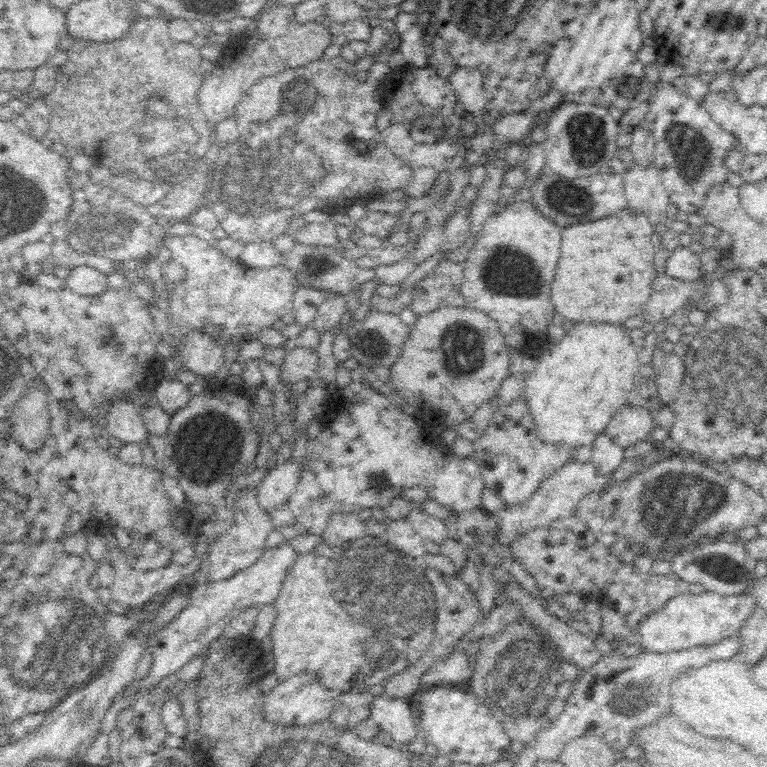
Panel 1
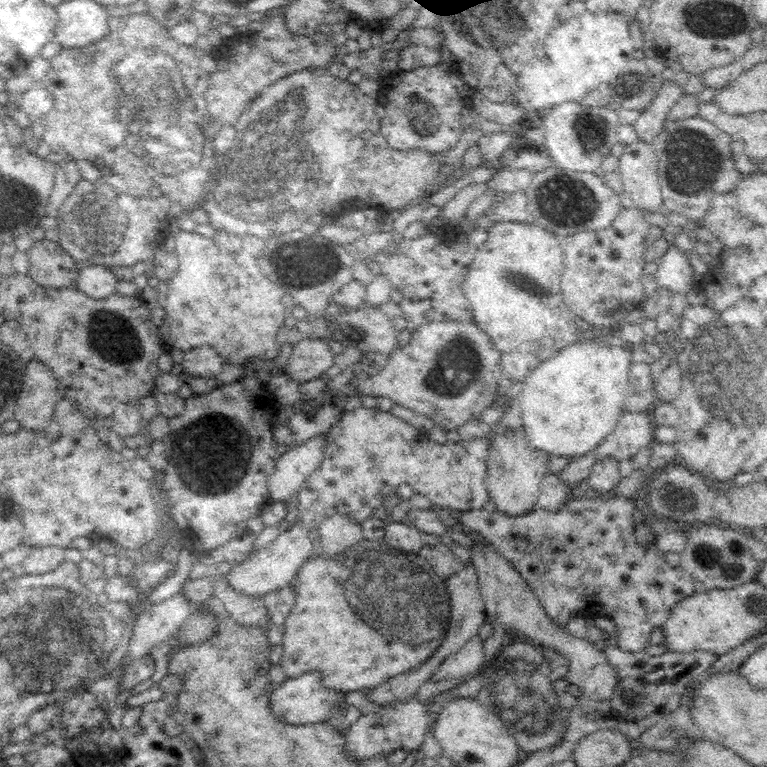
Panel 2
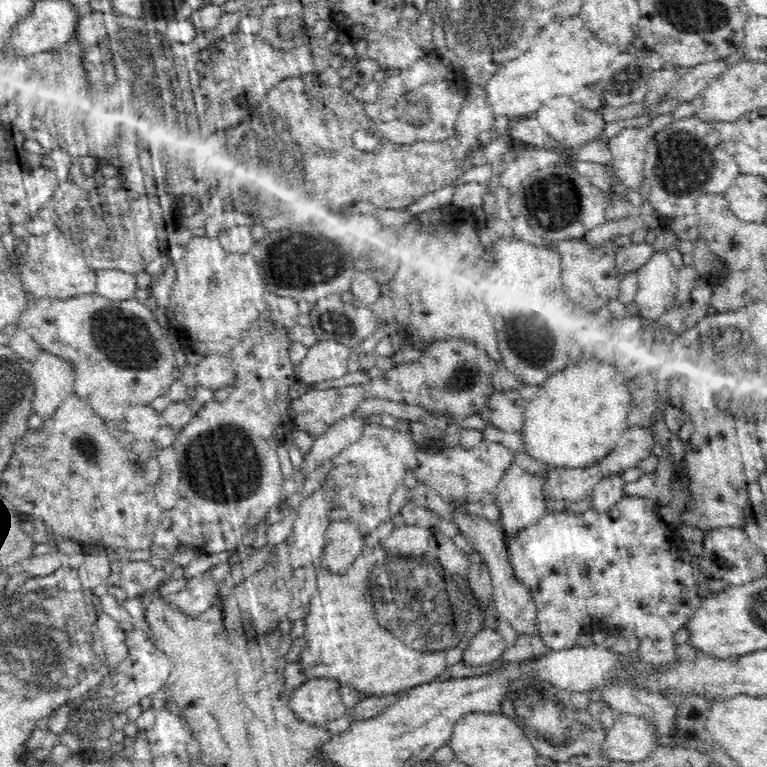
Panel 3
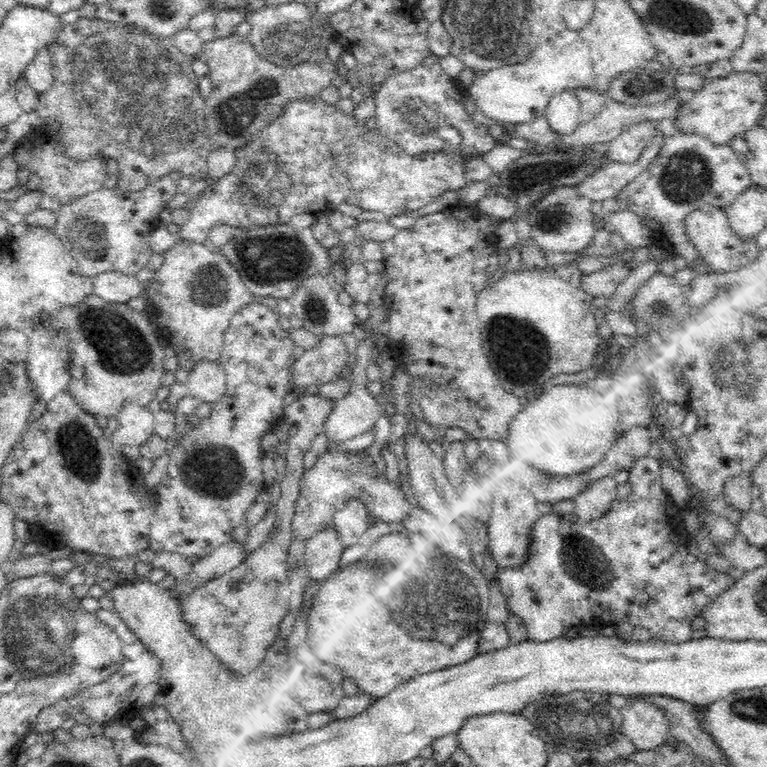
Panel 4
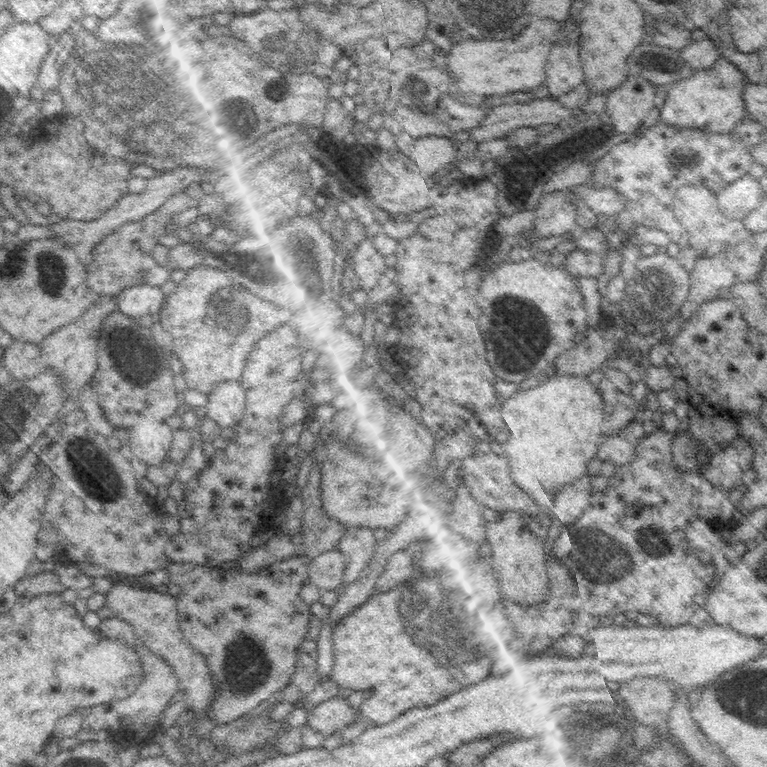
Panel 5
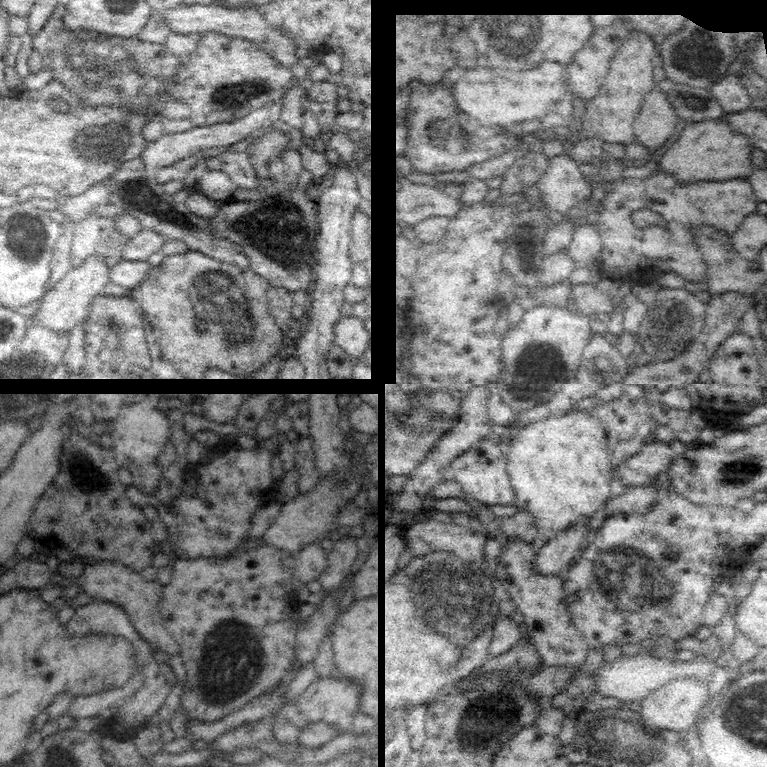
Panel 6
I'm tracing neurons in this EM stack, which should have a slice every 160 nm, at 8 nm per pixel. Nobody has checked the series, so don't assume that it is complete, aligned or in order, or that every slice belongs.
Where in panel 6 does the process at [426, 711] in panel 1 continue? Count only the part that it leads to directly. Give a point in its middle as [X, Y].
[535, 763]

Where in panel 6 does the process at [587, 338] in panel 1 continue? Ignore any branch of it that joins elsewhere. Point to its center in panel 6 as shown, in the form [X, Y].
[561, 467]

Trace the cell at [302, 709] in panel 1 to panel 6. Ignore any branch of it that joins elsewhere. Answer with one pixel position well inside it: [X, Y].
[335, 701]

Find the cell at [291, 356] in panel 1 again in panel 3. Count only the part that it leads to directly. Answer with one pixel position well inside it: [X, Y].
[327, 360]

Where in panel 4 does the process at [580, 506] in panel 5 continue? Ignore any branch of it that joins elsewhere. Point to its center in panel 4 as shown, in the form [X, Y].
[595, 501]

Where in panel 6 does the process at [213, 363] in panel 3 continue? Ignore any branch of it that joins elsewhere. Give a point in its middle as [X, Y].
[223, 402]

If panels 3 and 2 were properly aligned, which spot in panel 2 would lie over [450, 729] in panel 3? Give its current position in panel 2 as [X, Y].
[442, 726]

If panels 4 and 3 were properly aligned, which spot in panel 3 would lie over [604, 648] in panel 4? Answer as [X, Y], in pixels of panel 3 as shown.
[607, 655]

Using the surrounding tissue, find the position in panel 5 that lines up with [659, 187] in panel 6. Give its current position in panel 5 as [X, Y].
[639, 154]

